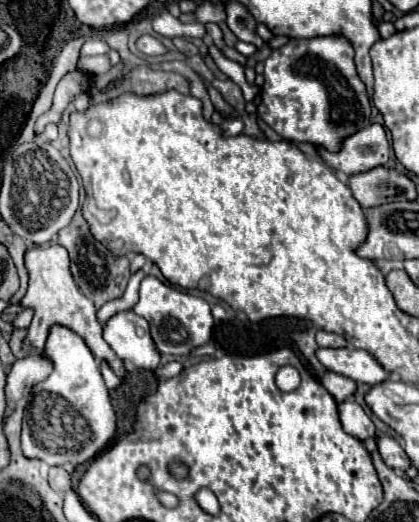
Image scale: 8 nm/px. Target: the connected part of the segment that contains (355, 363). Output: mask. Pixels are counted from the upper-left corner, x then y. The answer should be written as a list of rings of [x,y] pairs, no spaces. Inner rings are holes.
[[[321,347],[317,349],[317,359],[329,369],[339,375],[345,375],[353,381],[363,381],[367,385],[375,385],[385,381],[389,375],[387,371],[367,353],[351,347]]]

